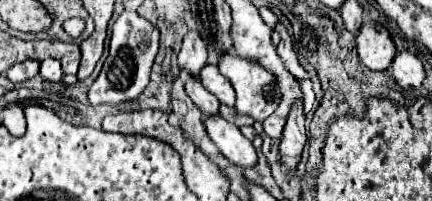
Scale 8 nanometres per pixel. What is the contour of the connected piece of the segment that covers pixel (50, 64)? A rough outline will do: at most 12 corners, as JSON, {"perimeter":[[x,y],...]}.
{"perimeter":[[57,59],[41,63],[41,75],[47,81],[59,83],[63,79],[61,63]]}

